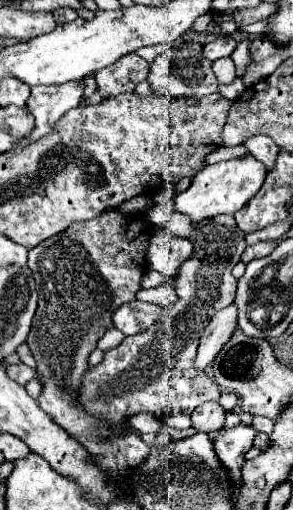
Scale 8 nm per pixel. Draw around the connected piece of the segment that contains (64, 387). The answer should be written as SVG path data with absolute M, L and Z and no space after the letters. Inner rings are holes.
M107 209L95 219L89 221L77 221L69 225L65 231L49 237L47 241L39 243L29 251L29 269L33 271L33 277L37 281L37 291L39 291L39 307L33 317L33 327L27 337L27 345L39 365L39 375L45 381L43 383L43 393L39 395L39 407L57 423L61 425L69 435L79 439L89 453L97 459L99 467L109 475L113 481L121 481L121 477L127 475L127 471L135 465L139 465L147 455L149 455L149 445L141 441L141 435L137 431L131 431L129 435L113 437L103 441L97 441L97 437L91 435L97 425L103 425L107 421L89 417L85 409L77 405L77 389L81 387L81 377L87 365L89 353L95 349L97 341L105 331L113 327L111 315L117 307L123 303L129 303L135 299L135 293L141 289L141 277L143 271L147 271L147 245L151 237L153 227L145 221L145 213L121 213L119 209Z

